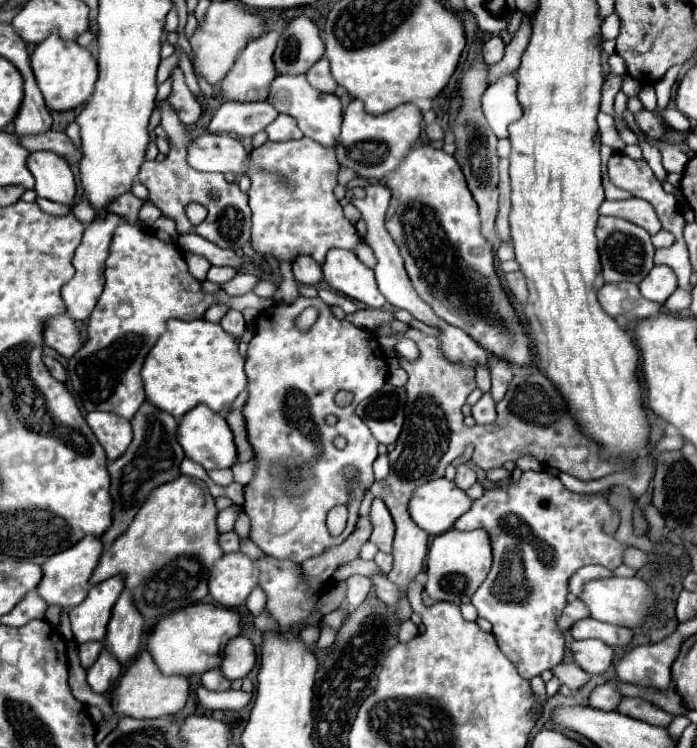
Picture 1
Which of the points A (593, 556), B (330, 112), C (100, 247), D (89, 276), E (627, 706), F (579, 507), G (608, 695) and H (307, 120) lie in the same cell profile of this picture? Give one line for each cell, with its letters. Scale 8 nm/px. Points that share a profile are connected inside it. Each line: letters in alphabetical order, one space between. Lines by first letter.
A F
B H
C D
E
G

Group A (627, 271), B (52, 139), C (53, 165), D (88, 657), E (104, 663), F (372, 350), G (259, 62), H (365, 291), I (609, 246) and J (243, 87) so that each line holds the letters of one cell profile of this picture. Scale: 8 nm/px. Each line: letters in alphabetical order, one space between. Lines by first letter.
A I
B
C
D
E
F
G J
H

